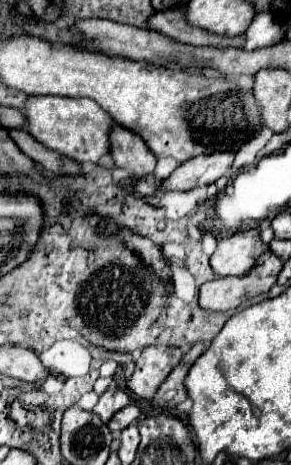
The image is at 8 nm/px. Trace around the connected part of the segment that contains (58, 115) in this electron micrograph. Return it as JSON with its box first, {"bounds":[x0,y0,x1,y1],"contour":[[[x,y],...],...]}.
{"bounds":[24,96,112,164],"contour":[[[28,96],[24,104],[24,128],[44,146],[56,150],[78,164],[98,164],[100,156],[108,154],[108,126],[112,118],[90,98],[64,96]]]}

